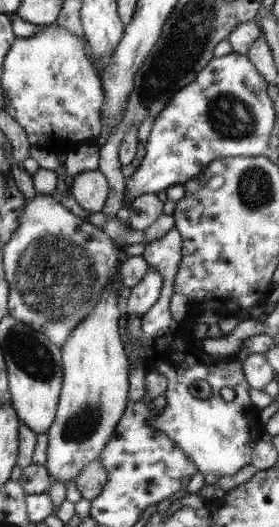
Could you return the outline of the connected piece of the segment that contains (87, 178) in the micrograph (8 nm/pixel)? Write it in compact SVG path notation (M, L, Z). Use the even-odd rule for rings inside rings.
M84 171L75 175L68 186L76 203L87 212L100 212L107 198L107 179L98 171Z

